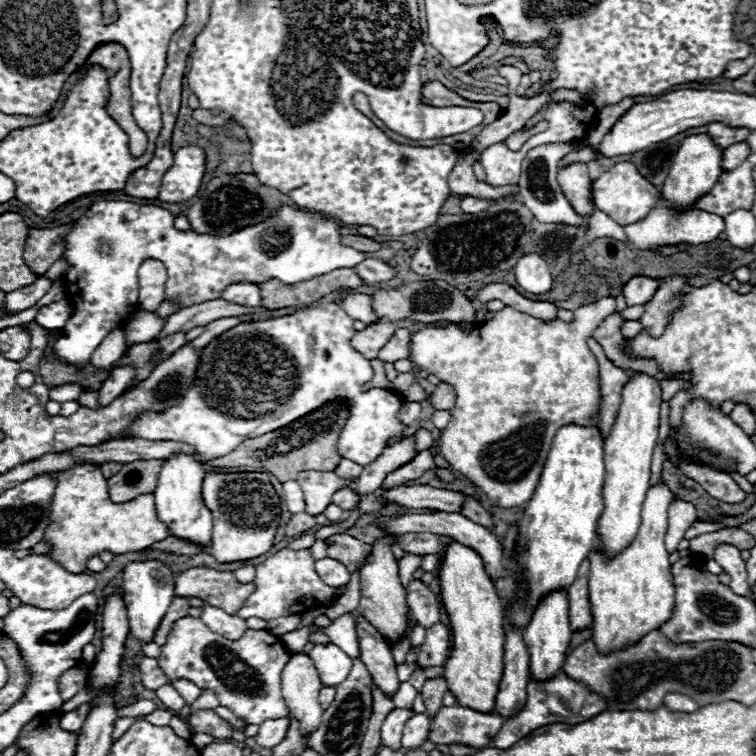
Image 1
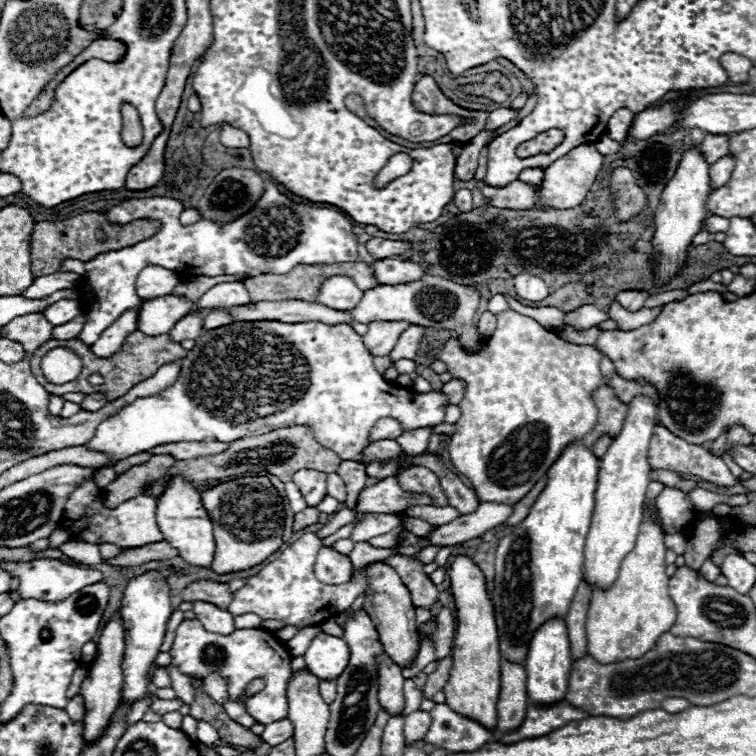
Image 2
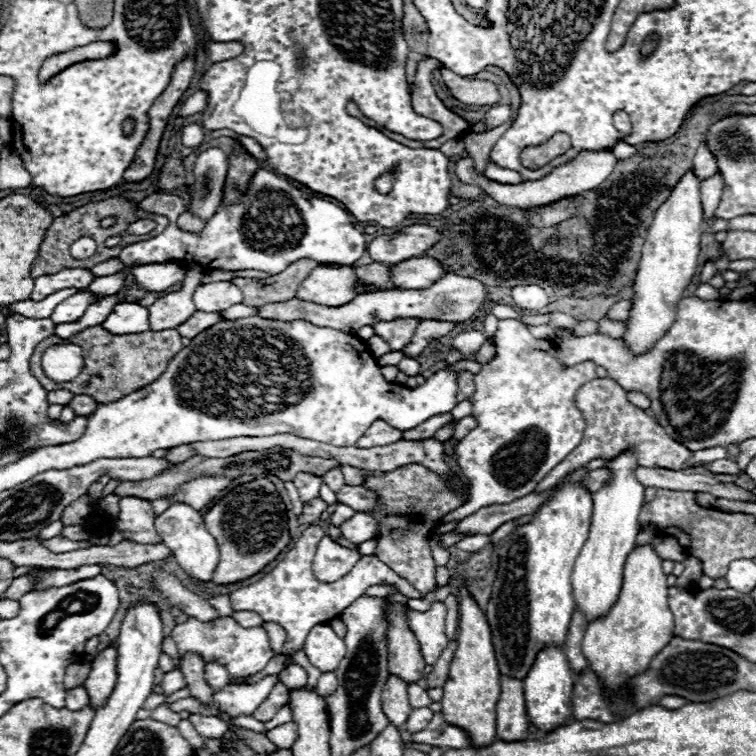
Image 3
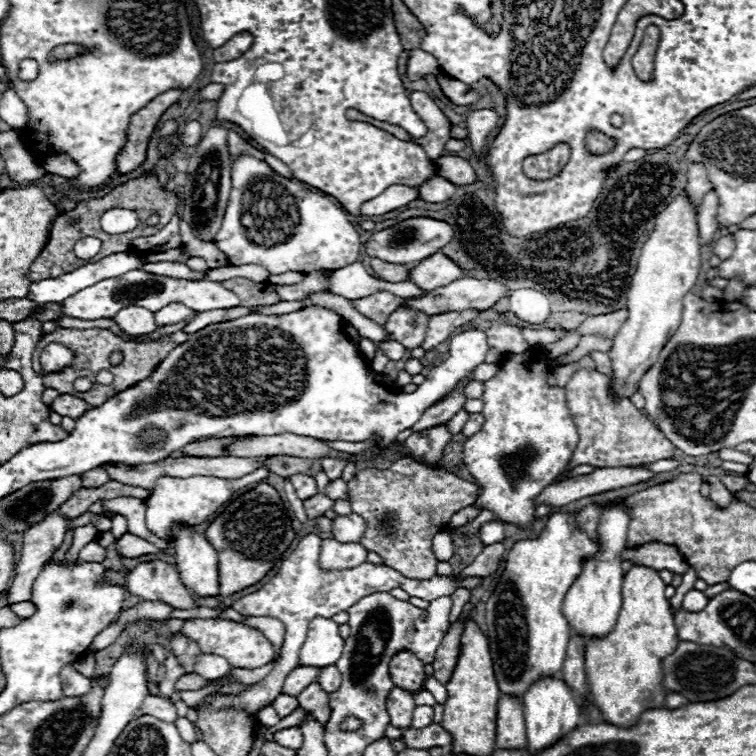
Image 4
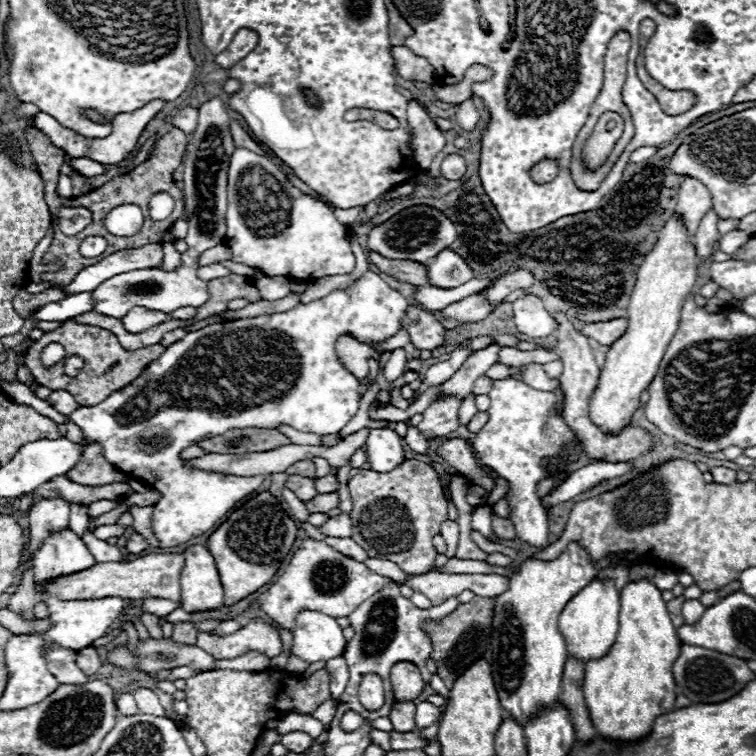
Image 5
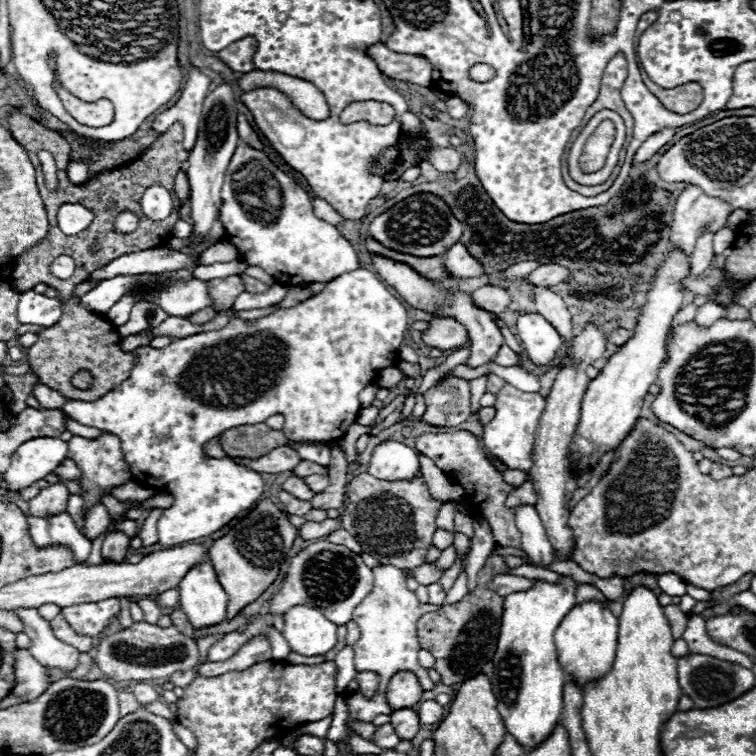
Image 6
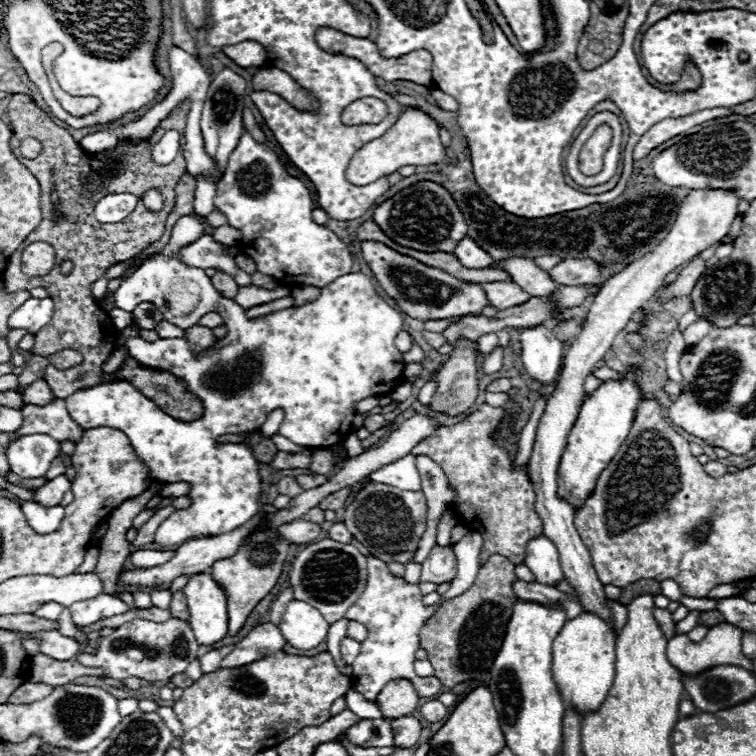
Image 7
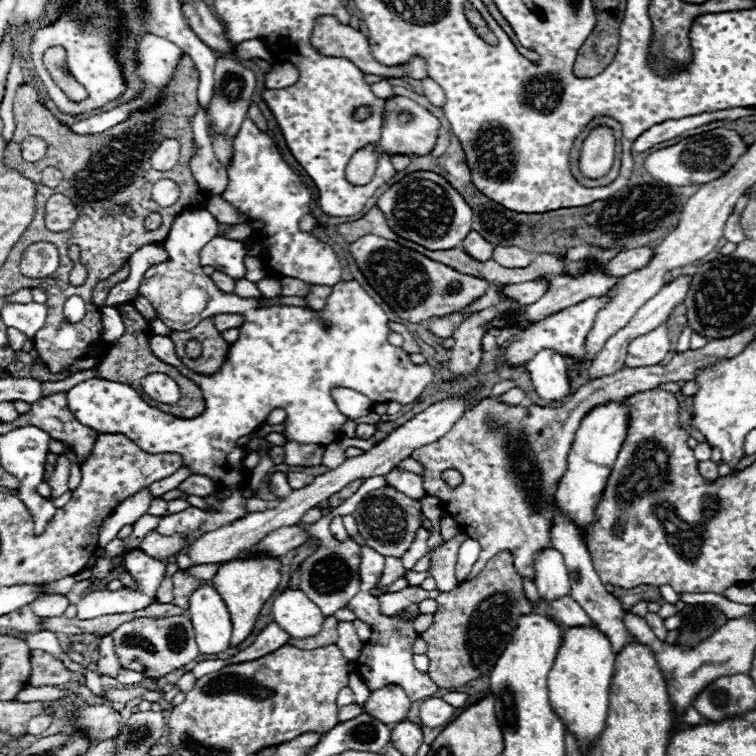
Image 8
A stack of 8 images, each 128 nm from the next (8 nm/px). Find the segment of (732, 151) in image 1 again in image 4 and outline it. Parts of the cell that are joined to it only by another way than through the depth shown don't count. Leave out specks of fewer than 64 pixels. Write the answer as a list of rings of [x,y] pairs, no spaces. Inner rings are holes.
[[[710,190],[704,196],[704,202],[698,208],[698,232],[700,232],[700,240],[702,244],[712,242],[714,234],[718,232],[720,224],[716,220],[716,208],[718,208],[718,196],[714,190]]]

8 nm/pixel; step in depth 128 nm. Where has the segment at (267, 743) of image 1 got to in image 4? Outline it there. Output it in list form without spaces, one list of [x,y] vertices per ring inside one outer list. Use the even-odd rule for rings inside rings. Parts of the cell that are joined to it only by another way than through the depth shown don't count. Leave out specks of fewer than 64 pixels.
[[[298,726],[278,730],[278,732],[274,732],[274,742],[280,744],[280,746],[286,746],[286,748],[294,748],[294,750],[298,750],[298,748],[302,746],[302,732],[300,732]]]

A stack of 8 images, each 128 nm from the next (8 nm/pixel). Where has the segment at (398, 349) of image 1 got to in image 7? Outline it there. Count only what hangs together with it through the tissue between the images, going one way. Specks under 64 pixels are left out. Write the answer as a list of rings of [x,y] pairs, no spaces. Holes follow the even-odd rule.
[[[488,282],[488,284],[482,284],[482,290],[486,292],[490,306],[494,306],[496,310],[512,308],[516,304],[530,300],[528,294],[520,290],[518,284],[514,282]]]

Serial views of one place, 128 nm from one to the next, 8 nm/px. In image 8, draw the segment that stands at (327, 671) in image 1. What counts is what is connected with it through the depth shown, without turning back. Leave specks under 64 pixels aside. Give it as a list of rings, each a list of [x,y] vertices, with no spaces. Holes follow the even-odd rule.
[[[284,590],[272,604],[274,622],[280,624],[288,636],[306,640],[322,630],[324,614],[300,590]]]

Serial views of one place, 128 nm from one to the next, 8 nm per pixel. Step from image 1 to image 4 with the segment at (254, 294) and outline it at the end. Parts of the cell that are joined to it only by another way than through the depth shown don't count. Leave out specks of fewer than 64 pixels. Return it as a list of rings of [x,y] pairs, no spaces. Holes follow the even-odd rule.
[[[132,270],[124,276],[102,280],[100,284],[94,284],[92,288],[84,288],[82,292],[76,292],[68,300],[60,304],[60,316],[72,316],[82,320],[96,320],[96,318],[112,318],[120,308],[126,306],[142,306],[150,312],[160,310],[162,306],[170,302],[184,302],[194,312],[206,312],[216,308],[234,308],[238,306],[238,296],[234,292],[224,288],[220,282],[206,282],[206,280],[164,280],[156,278],[148,272]]]

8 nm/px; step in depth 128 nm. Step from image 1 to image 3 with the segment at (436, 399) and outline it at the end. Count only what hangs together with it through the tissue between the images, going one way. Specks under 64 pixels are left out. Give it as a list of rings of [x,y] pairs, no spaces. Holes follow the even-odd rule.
[[[460,372],[458,374],[458,394],[456,394],[456,400],[462,402],[462,400],[468,400],[474,392],[474,376],[470,372]]]

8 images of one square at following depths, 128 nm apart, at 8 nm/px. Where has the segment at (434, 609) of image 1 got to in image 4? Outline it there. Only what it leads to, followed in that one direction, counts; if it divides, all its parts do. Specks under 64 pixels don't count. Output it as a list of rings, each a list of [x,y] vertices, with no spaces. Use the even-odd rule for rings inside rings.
[[[410,458],[396,460],[388,470],[360,470],[348,482],[350,506],[360,514],[368,530],[360,544],[376,552],[386,566],[396,568],[412,580],[430,580],[436,574],[436,556],[432,552],[432,538],[446,526],[458,510],[472,506],[478,498],[478,486],[458,478],[446,468],[432,470]],[[428,558],[436,560],[428,564]]]

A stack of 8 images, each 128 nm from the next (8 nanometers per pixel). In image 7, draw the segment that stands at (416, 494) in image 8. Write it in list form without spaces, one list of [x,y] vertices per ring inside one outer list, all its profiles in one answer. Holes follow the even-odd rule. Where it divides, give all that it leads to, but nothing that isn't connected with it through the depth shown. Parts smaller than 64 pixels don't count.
[[[406,454],[382,468],[374,470],[372,476],[368,476],[368,478],[374,482],[380,482],[380,484],[396,486],[400,490],[420,490],[422,488],[414,454]]]

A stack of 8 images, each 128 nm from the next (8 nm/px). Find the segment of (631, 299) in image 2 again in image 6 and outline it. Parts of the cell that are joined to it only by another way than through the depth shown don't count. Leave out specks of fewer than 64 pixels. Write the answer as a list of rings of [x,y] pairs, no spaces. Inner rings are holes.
[[[616,328],[616,330],[612,330],[606,338],[608,338],[608,342],[612,342],[612,344],[616,344],[616,346],[622,346],[630,336],[632,336],[630,330],[626,330],[626,328]]]

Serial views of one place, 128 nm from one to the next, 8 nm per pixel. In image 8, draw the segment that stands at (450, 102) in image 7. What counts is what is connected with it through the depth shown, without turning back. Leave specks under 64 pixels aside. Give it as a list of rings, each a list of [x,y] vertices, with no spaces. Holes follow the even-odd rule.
[[[424,78],[424,80],[422,80],[422,86],[424,86],[424,96],[426,96],[434,106],[444,106],[444,102],[446,102],[444,90],[442,90],[432,78]]]

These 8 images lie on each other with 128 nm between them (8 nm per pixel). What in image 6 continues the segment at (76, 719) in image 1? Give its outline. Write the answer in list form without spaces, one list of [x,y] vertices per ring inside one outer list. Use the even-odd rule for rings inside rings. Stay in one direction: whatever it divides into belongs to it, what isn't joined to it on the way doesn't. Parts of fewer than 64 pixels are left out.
[[[16,608],[12,612],[22,620],[24,632],[32,640],[30,652],[36,660],[40,660],[40,664],[48,668],[58,668],[66,674],[70,674],[76,668],[80,652],[74,646],[58,640],[50,624],[44,618],[40,618],[36,608]]]

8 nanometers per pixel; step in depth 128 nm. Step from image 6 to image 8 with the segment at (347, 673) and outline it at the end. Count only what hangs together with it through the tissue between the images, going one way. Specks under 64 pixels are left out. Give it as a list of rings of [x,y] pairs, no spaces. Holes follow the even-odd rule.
[[[338,622],[338,648],[342,648],[342,654],[346,660],[356,660],[364,648],[364,642],[358,638],[352,622]]]

